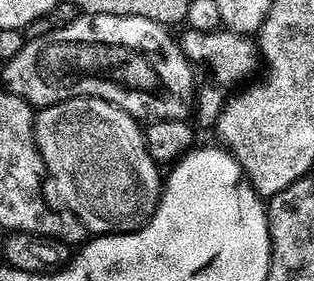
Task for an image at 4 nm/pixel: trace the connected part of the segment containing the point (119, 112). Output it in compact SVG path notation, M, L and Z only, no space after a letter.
M68 99L65 103L57 103L54 107L44 108L36 116L35 130L37 132L37 148L41 151L48 178L53 178L53 187L57 190L58 197L65 202L63 204L64 210L69 211L75 217L79 217L79 221L90 233L97 237L104 237L114 233L128 233L136 231L142 226L147 212L154 206L155 200L158 198L159 190L163 183L163 175L157 172L160 171L159 164L154 161L151 153L145 147L145 133L143 132L142 124L134 116L102 99Z

